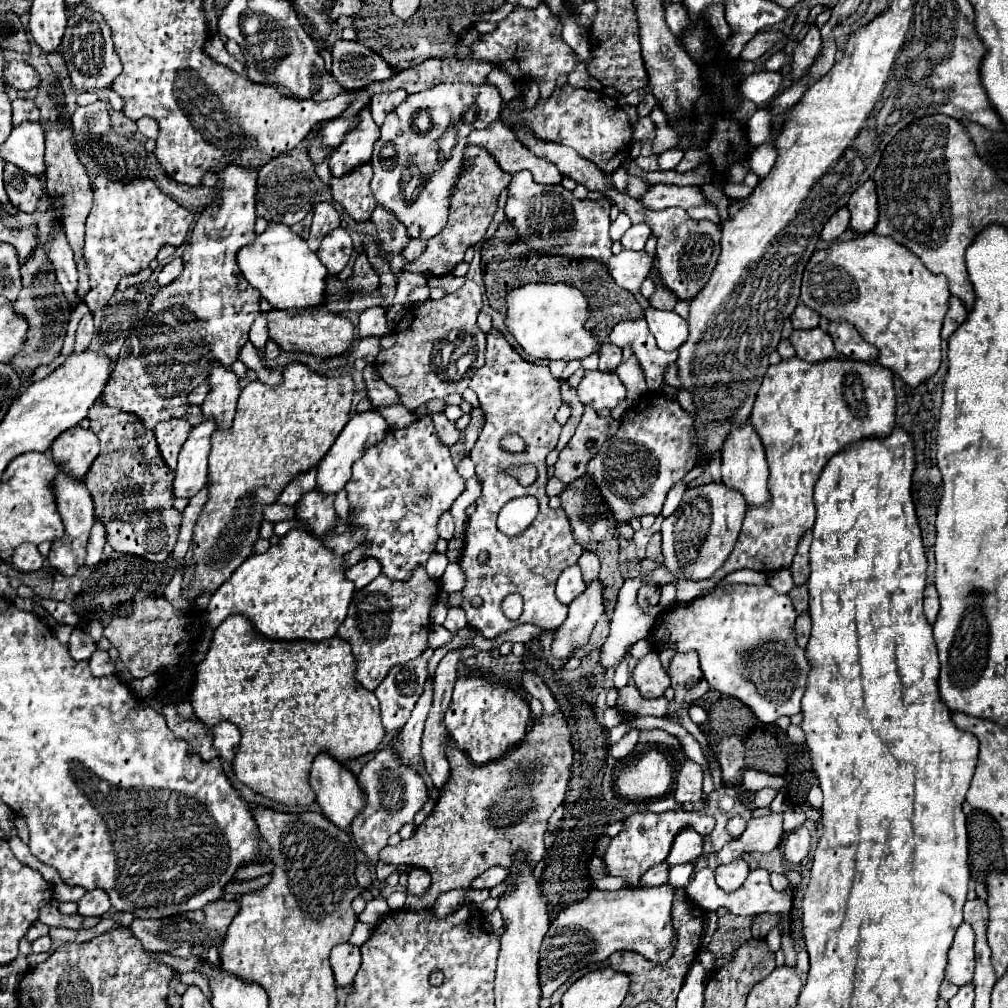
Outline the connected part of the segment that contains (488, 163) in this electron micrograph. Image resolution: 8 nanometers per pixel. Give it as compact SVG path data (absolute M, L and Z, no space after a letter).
M479 147L477 157L465 157L465 175L461 175L457 187L455 187L455 197L451 197L451 217L447 221L447 227L435 235L433 239L427 241L425 253L415 259L413 263L407 263L407 271L411 273L423 273L427 277L441 277L447 275L463 261L463 255L469 247L479 243L485 237L485 231L497 211L497 199L501 191L509 185L511 175L507 175L497 161L491 157L491 153L485 147Z

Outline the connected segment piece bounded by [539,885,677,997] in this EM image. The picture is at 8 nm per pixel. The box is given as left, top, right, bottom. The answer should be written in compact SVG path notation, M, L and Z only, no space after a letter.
M673 885L641 889L625 887L613 893L593 889L583 901L559 911L541 947L539 979L543 997L551 997L575 971L601 963L615 951L635 951L649 961L665 963L673 955L677 943L671 919L675 891Z

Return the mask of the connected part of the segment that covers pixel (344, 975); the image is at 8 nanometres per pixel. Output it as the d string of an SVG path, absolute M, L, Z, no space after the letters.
M341 943L339 947L331 949L331 969L337 987L347 987L355 979L359 965L361 965L359 947L351 943Z

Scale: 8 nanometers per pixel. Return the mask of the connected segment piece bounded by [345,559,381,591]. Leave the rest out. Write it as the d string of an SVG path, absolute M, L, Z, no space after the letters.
M363 559L357 565L349 567L345 571L345 579L355 583L355 589L363 589L367 583L371 583L377 575L379 575L379 563L375 563L375 559Z

